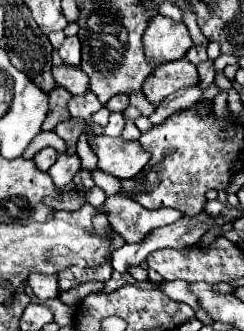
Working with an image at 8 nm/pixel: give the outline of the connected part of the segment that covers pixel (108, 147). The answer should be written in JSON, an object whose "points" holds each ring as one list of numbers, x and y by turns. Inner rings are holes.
{"points":[[91,135,89,145,99,157,99,169,117,179,133,179,149,161,151,153,139,141,123,141,121,137]]}

